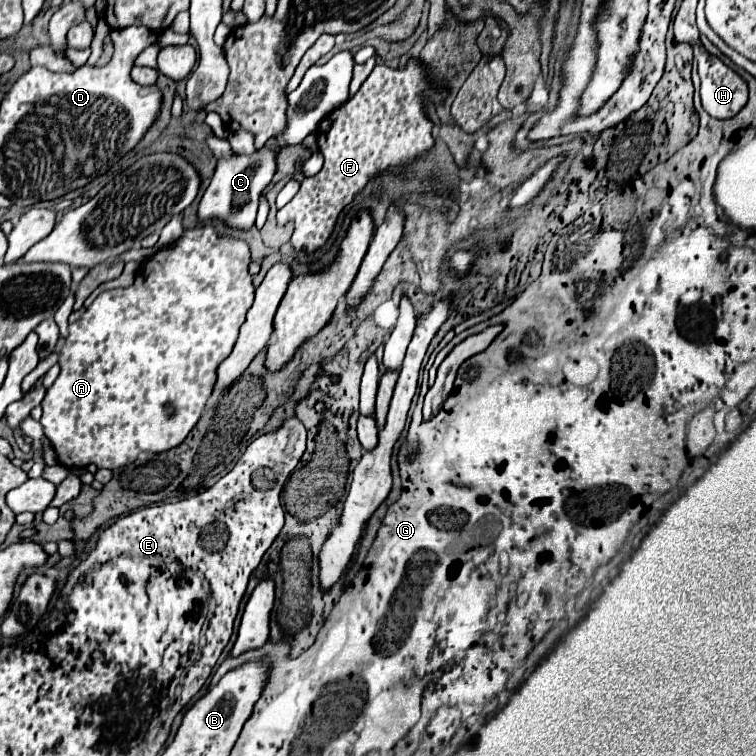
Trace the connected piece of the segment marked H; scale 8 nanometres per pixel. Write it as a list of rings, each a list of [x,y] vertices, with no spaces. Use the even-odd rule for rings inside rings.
[[[695,55],[701,77],[701,103],[703,109],[715,119],[735,117],[747,103],[747,83],[733,69],[719,69],[717,61],[705,61],[705,55]]]

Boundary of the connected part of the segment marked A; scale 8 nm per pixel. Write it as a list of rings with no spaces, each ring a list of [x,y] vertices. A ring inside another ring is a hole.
[[[211,225],[189,229],[171,247],[161,249],[153,257],[145,259],[145,263],[141,263],[141,269],[139,269],[135,283],[131,287],[111,289],[111,291],[101,293],[87,307],[85,315],[77,323],[69,325],[69,337],[61,349],[61,355],[59,355],[61,373],[55,379],[55,383],[47,389],[47,393],[41,401],[41,407],[43,407],[41,425],[43,425],[47,439],[51,441],[53,449],[55,449],[55,453],[57,453],[59,463],[63,463],[69,469],[71,467],[85,467],[91,463],[97,467],[105,467],[105,469],[119,469],[119,467],[133,463],[137,459],[137,455],[143,451],[161,453],[161,451],[173,449],[189,435],[189,431],[199,421],[199,415],[201,415],[205,401],[209,399],[209,395],[213,391],[215,371],[217,371],[219,363],[231,353],[231,349],[239,337],[239,327],[245,323],[245,313],[249,311],[249,307],[253,303],[255,287],[251,283],[251,275],[247,271],[247,265],[249,265],[249,247],[243,239],[217,237],[217,231]]]

